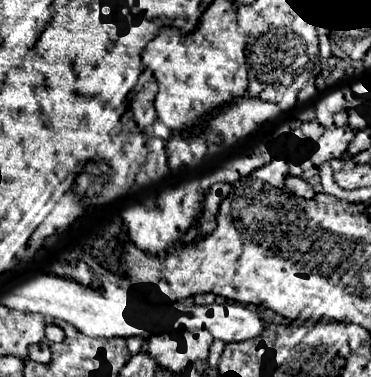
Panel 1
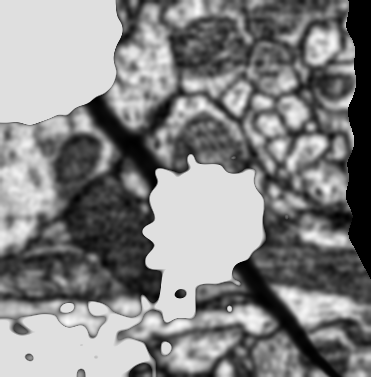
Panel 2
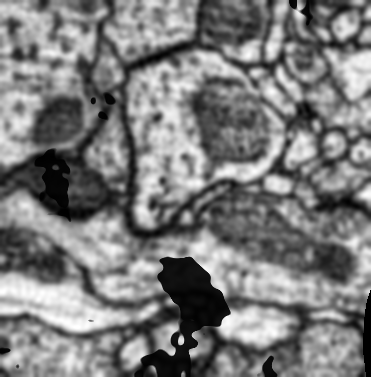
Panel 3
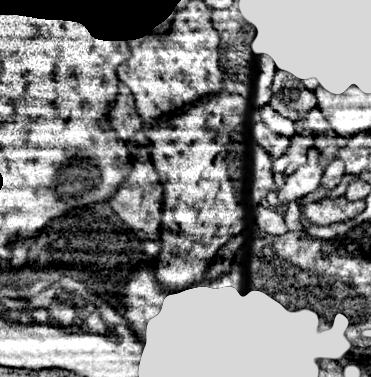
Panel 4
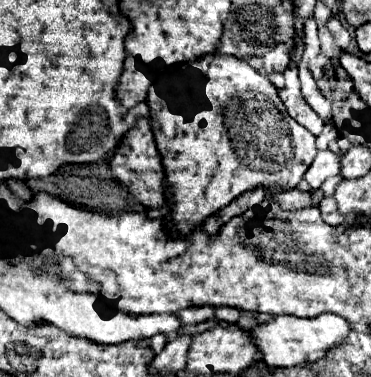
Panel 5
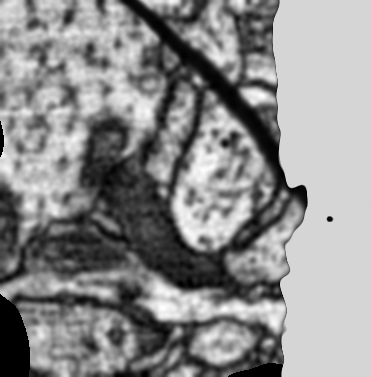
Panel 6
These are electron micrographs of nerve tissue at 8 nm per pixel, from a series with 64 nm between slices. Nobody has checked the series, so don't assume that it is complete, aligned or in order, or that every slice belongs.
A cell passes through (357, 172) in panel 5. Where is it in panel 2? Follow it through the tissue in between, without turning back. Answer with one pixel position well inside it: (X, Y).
(340, 151)

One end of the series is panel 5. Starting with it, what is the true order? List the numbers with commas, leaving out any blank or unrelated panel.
5, 3, 4, 1, 2, 6

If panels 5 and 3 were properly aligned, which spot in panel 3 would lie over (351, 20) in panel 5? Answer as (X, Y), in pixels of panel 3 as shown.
(325, 6)

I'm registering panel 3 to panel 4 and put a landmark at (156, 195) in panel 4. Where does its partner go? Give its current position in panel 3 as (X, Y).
(122, 150)

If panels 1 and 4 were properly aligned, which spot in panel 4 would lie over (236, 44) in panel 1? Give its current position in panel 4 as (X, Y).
(211, 51)

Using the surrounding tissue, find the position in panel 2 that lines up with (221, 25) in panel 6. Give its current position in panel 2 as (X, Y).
(159, 45)

